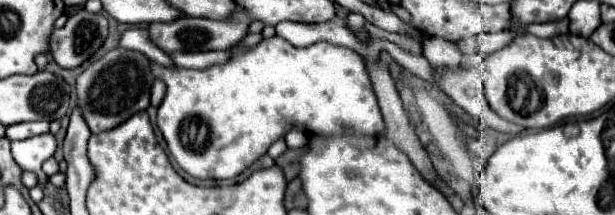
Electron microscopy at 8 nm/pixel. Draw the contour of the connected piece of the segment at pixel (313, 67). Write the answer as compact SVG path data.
M273 36L261 40L251 50L235 50L231 62L223 66L211 66L207 70L187 68L163 68L151 64L157 78L167 84L167 94L159 106L157 126L167 140L171 156L177 164L199 180L227 180L249 168L259 156L267 152L267 146L287 134L287 130L301 130L317 134L329 130L339 134L345 126L359 134L381 134L385 128L383 116L375 102L371 82L363 70L361 56L343 46L329 42L315 42L307 48L293 48L289 42Z

